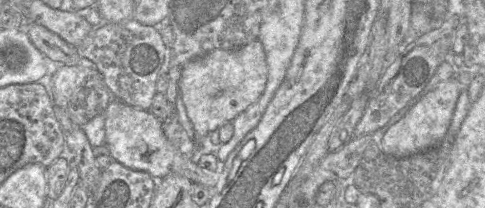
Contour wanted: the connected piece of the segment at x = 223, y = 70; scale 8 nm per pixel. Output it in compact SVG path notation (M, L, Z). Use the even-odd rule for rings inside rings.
M258 38L236 50L216 49L187 62L182 69L181 95L196 133L195 150L199 149L199 141L203 137L220 129L226 123L233 123L241 112L255 103L265 90L267 79L266 54Z

